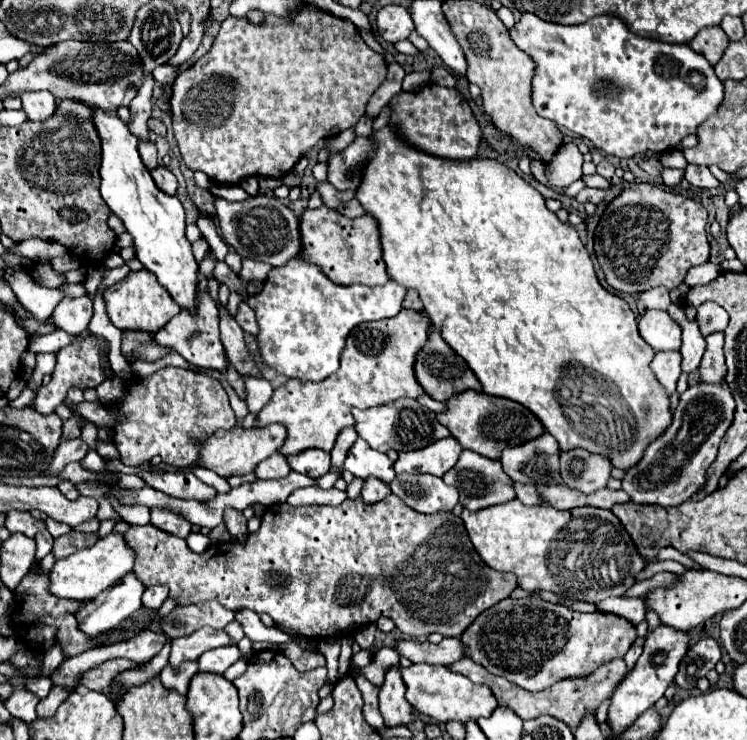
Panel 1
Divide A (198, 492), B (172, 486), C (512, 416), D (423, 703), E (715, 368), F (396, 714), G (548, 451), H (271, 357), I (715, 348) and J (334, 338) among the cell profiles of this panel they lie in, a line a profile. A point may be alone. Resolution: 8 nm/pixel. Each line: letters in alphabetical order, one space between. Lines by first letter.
A B
C
D
E I
F
G
H J

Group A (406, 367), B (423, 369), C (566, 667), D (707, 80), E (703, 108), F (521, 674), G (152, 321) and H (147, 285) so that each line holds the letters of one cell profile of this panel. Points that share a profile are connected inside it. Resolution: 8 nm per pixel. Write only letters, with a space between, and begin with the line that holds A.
A
B
C F
D E
G H

